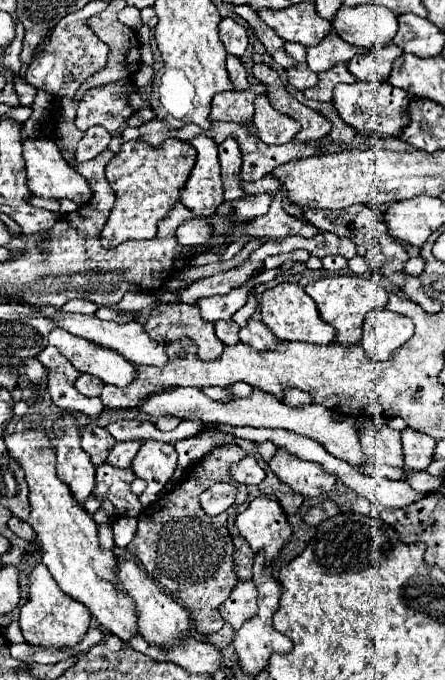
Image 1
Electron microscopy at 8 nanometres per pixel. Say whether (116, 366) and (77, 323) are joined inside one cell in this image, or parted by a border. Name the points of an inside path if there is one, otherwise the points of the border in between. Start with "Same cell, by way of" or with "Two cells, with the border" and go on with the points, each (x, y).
Two cells, with the border (54, 325), (64, 328), (67, 332), (79, 338), (85, 338), (89, 342), (94, 342), (95, 344), (105, 346), (105, 348), (117, 351), (136, 367)

